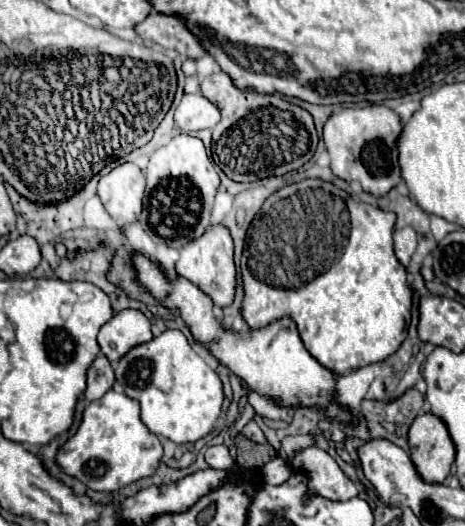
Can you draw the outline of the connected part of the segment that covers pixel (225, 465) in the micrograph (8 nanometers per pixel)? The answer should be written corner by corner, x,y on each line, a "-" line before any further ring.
213,445
205,451
205,461
209,463
209,467
213,469
229,469
235,461
229,457
227,447
223,445

